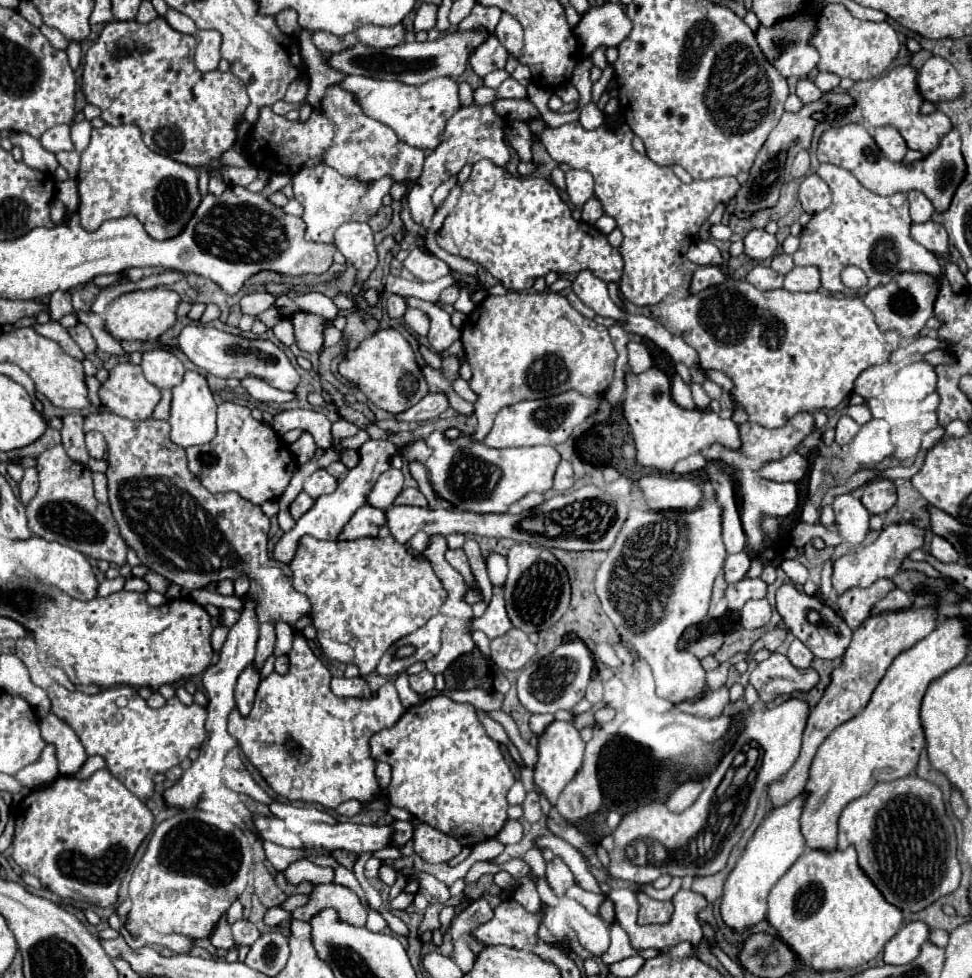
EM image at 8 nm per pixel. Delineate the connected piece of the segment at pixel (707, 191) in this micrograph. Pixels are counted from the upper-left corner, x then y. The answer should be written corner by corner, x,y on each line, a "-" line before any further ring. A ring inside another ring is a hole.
533,119
529,123
531,131
539,137
539,141
547,147
549,155
559,161
559,163
569,163
573,169
585,169
593,175
595,179
595,197
603,203
603,211
611,217
615,217
617,227
623,233
623,243
619,247
625,269
623,277
619,283
619,289
623,297
635,305
657,305
665,295
675,293
677,287
681,285
681,269
675,269
673,265
681,263
681,257
687,253
689,245
697,237
701,225
707,221
707,217
713,213
717,203
727,203
731,195
739,189
739,183
735,177
715,177
711,181
693,181
685,185
669,167
659,167
657,163
651,163
645,155
637,153
631,145
633,131
627,127
627,123
619,127
599,127
593,131
585,131
579,121
575,123
565,123
557,129
545,127
543,121

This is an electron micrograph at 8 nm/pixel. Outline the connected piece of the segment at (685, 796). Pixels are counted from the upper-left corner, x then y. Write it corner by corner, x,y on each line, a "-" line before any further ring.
687,781
683,785
679,785
671,797
665,801
665,805
671,809
671,811
685,811
687,807
691,807
691,803
695,803
695,799
699,797
699,791
701,791
701,783
699,781

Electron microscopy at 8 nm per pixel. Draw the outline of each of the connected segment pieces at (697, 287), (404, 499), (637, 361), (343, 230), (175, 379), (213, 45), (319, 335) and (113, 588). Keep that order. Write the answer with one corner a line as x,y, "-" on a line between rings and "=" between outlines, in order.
705,265
705,267
697,267
695,273
693,273
693,279
691,279
691,287
689,287
689,293
695,295
715,283
723,283
725,275
721,273
719,267
715,265
=
403,489
397,499
395,505
417,505
417,507
427,507
427,499
423,497
423,493
419,489
=
631,341
631,343
627,345
627,349
629,349
629,367
631,367
631,371
643,373
643,371
647,371
647,369
653,365
653,359
651,359
651,355
649,355
649,351
645,349
643,343
=
351,221
343,223
335,233
337,249
351,261
357,269
357,285
353,293
359,293
359,283
369,277
377,265
377,251
373,243
373,231
367,223
=
165,349
145,351
141,357
141,369
145,377
159,389
171,389
183,381
183,363
=
199,31
197,33
197,51
195,51
195,65
199,71
207,73
217,69
219,65
219,47
221,35
217,31
=
297,313
293,319
295,339
301,351
319,351
323,345
323,327
325,319
311,313
=
123,577
101,581
101,583
99,583
99,587
97,587
97,597
107,597
107,595
113,595
113,593
121,591
121,589
123,589
123,583
125,583
125,579
123,579

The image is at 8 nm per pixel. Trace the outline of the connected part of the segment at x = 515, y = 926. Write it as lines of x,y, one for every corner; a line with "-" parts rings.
507,899
499,907
495,907
495,917
489,923
471,931
471,937
487,947
509,943
509,931
525,931
535,941
539,923
539,915
529,913
517,901

